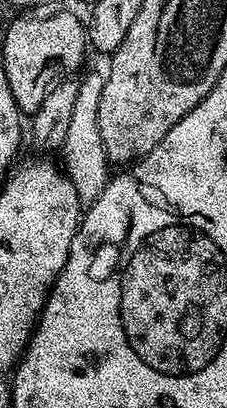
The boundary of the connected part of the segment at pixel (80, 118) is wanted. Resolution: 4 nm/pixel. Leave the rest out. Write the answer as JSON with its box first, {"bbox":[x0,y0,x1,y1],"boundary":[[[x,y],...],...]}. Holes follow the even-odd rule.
{"bbox":[60,69,112,203],"boundary":[[[100,69],[91,74],[83,73],[78,82],[76,104],[72,107],[72,120],[69,122],[68,136],[64,136],[64,144],[60,151],[61,169],[64,177],[70,181],[70,186],[76,190],[79,203],[95,202],[104,192],[107,182],[112,177],[111,167],[108,165],[104,140],[100,140],[100,96],[104,96],[106,75]],[[83,77],[83,78],[82,78]],[[107,166],[107,167],[106,167]]]}

